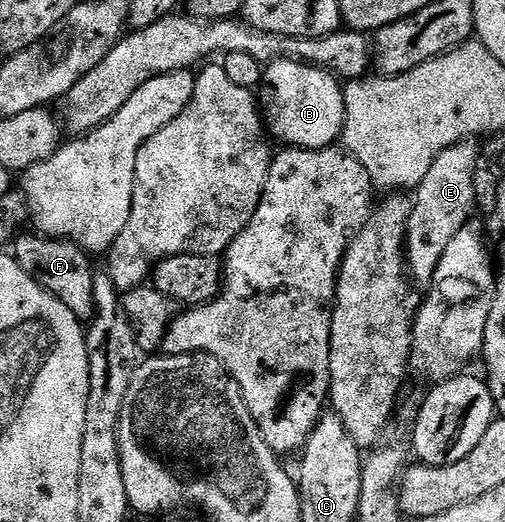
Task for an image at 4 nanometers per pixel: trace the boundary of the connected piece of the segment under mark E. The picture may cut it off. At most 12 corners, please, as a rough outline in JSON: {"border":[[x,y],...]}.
{"border":[[479,144],[442,151],[410,201],[402,249],[431,282],[476,205]]}

